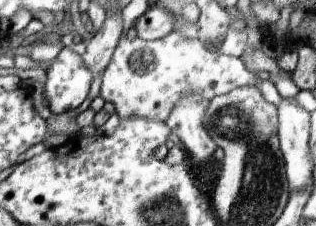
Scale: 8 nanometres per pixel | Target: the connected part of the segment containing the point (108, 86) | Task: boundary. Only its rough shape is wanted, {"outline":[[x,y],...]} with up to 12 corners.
{"outline":[[180,31],[120,35],[99,95],[120,122],[167,123],[184,97],[254,85],[242,57]]}

